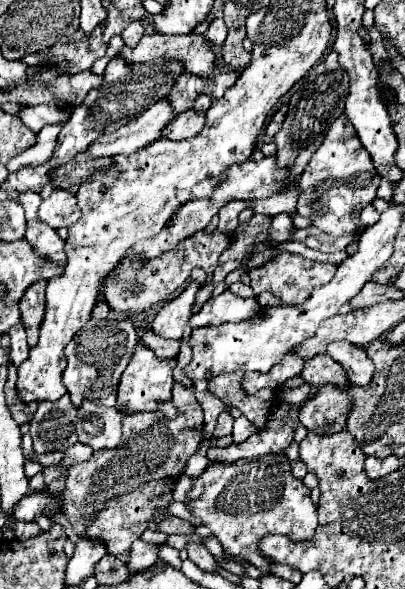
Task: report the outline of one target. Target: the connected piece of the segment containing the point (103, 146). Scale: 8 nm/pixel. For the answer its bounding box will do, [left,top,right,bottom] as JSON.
[84,100,174,158]

